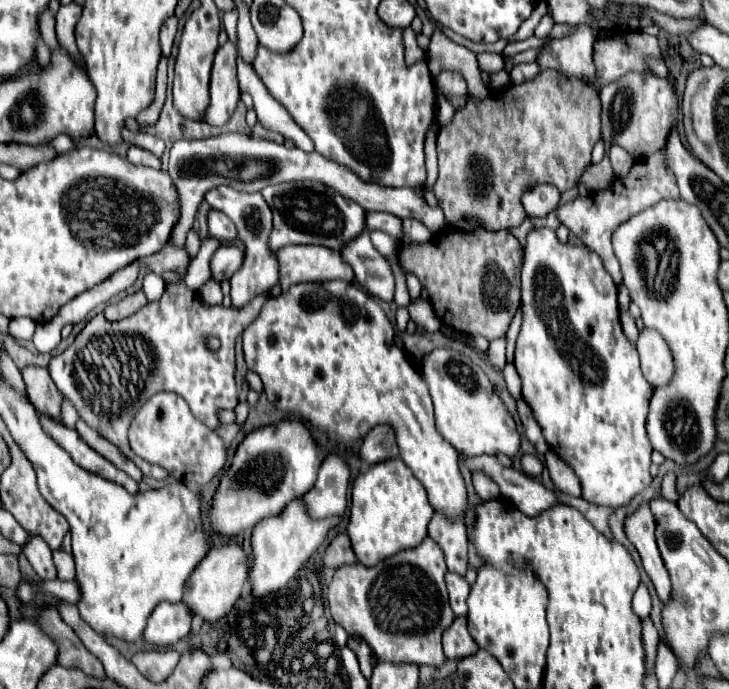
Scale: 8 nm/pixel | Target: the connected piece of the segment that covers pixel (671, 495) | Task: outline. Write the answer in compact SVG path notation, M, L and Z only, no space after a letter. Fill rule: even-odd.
M666 474L662 481L662 494L667 500L676 502L679 498L679 494L676 489L676 474Z

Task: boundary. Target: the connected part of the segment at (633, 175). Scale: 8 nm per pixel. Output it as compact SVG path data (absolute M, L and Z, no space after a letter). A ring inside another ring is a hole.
M656 152L652 156L648 156L646 160L642 162L636 162L632 166L632 170L624 176L624 178L616 178L612 182L612 186L608 186L606 190L602 192L594 192L590 194L588 198L576 198L574 202L568 202L566 206L558 206L556 208L556 218L560 220L560 224L564 224L572 234L576 234L592 252L596 252L602 262L604 262L604 268L606 272L612 276L612 280L616 284L622 282L622 274L620 274L620 266L618 266L618 260L614 256L614 250L612 250L612 244L610 244L610 238L612 238L612 232L624 222L628 220L630 216L646 210L648 206L656 204L658 200L664 200L664 198L672 198L672 200L678 200L678 188L676 188L676 182L674 182L674 176L664 168L662 164L662 154Z

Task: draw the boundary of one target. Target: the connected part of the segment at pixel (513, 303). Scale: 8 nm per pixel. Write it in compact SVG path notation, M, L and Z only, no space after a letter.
M452 228L440 230L434 240L418 244L410 242L400 248L402 266L414 272L422 286L428 288L430 304L434 306L436 316L448 328L468 336L486 336L488 340L502 338L514 318L516 308L520 306L520 268L522 268L522 246L510 232L486 232L486 230L472 230L472 232L458 232Z

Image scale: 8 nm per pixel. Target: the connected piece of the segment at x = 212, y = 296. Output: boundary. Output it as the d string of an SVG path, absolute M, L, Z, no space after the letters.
M208 280L208 284L204 284L204 288L198 292L202 298L202 302L206 306L214 306L214 304L222 304L222 290L220 284L216 280Z

